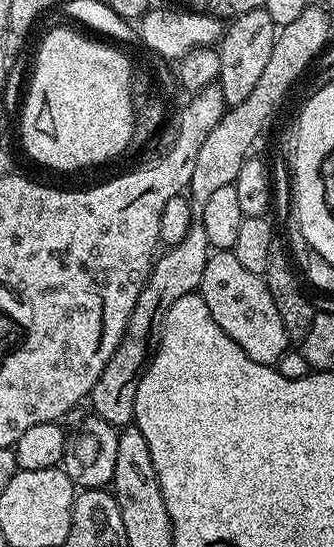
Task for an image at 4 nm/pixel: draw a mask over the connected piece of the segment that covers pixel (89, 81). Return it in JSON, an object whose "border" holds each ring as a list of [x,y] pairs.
{"border":[[[52,29],[45,35],[36,53],[36,66],[32,69],[32,82],[28,85],[28,98],[24,101],[24,114],[20,117],[20,141],[25,151],[38,164],[49,165],[52,169],[84,169],[87,165],[100,165],[125,152],[131,143],[131,75],[134,65],[128,62],[126,54],[116,50],[119,48],[115,44],[77,32]]]}

